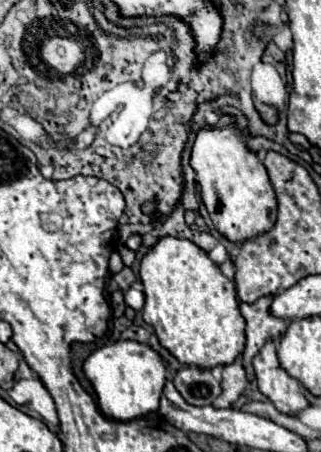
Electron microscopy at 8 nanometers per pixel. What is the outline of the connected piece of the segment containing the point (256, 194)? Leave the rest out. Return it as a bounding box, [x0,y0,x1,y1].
[190,116,276,244]

